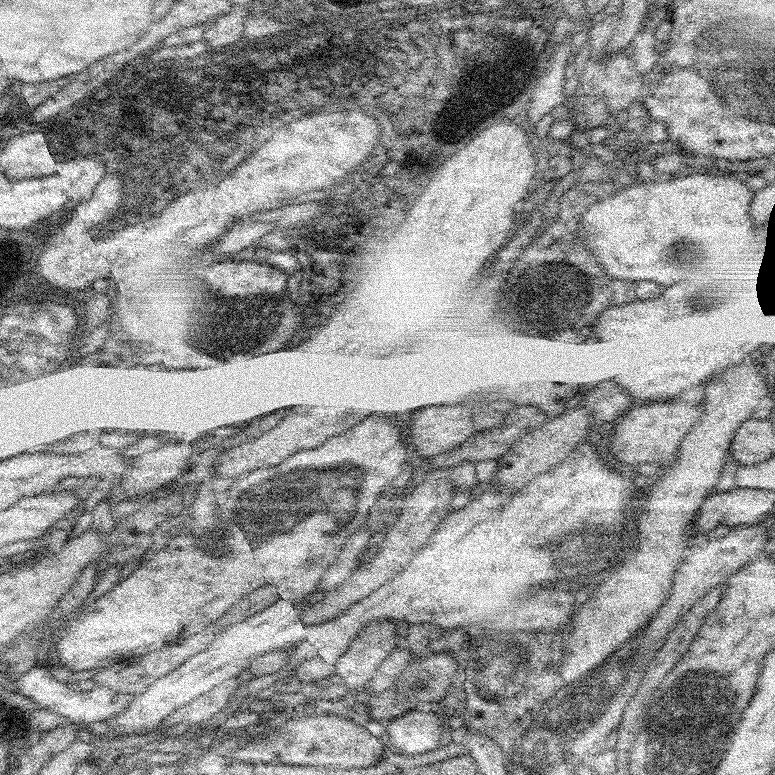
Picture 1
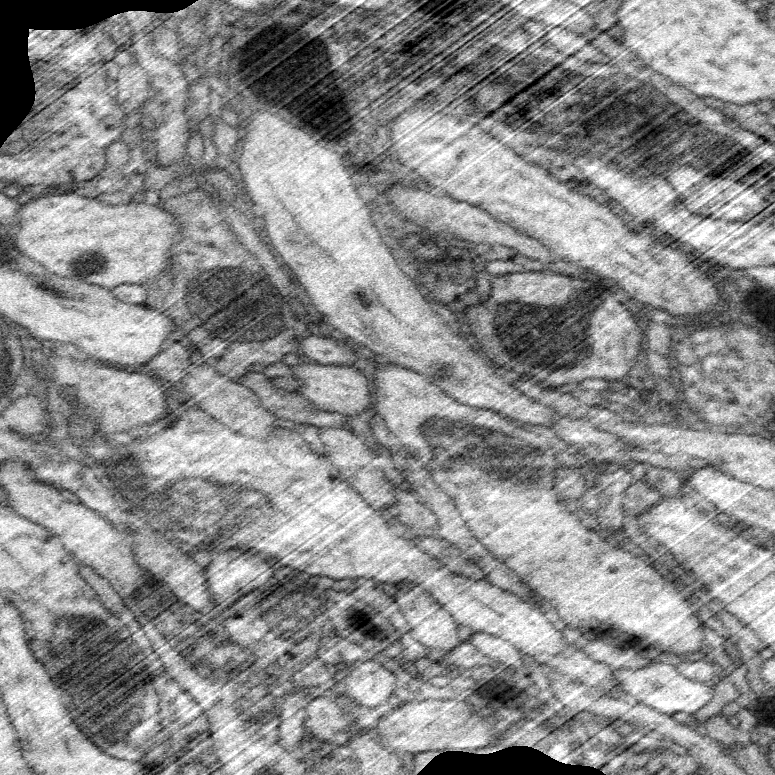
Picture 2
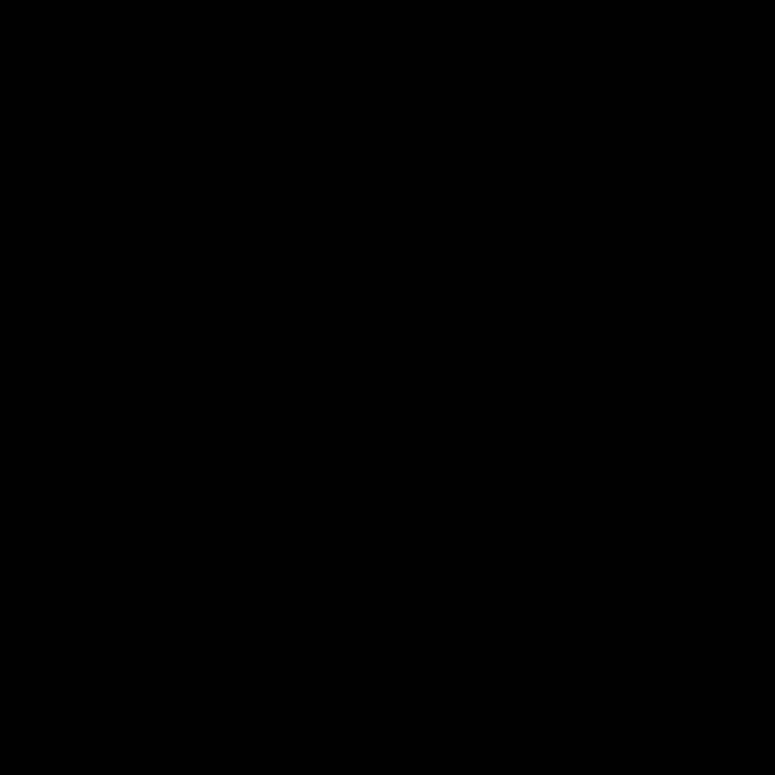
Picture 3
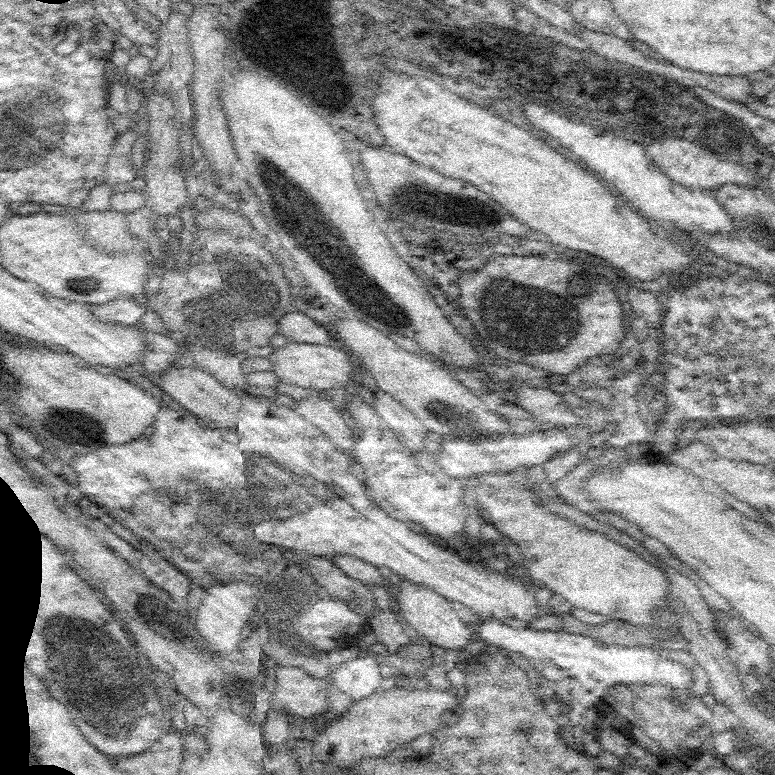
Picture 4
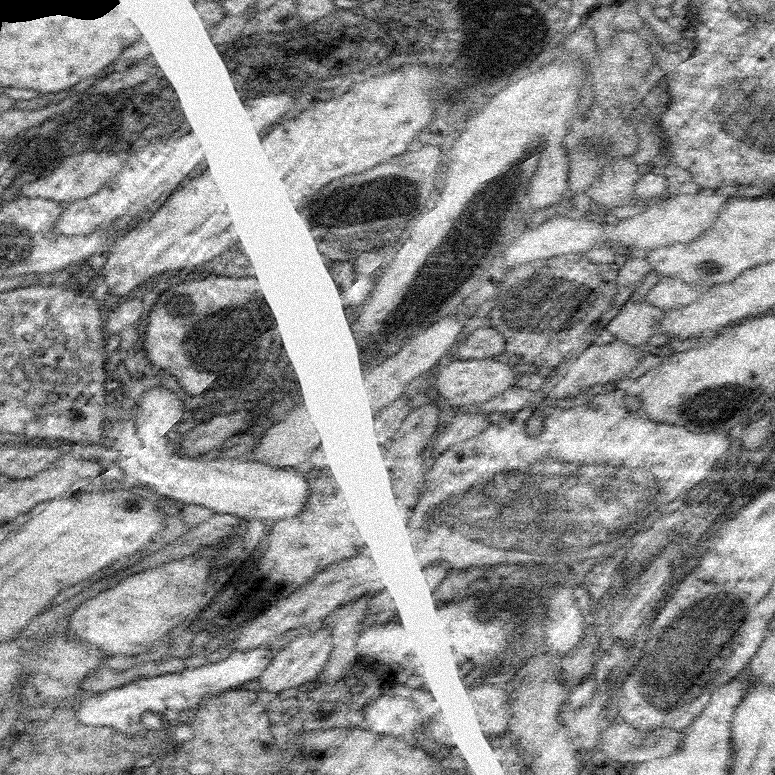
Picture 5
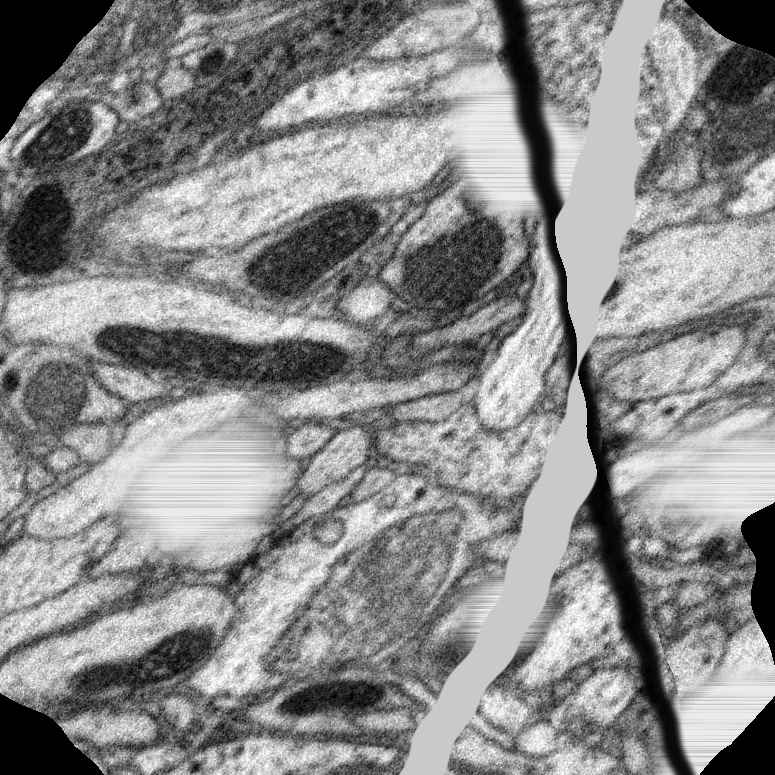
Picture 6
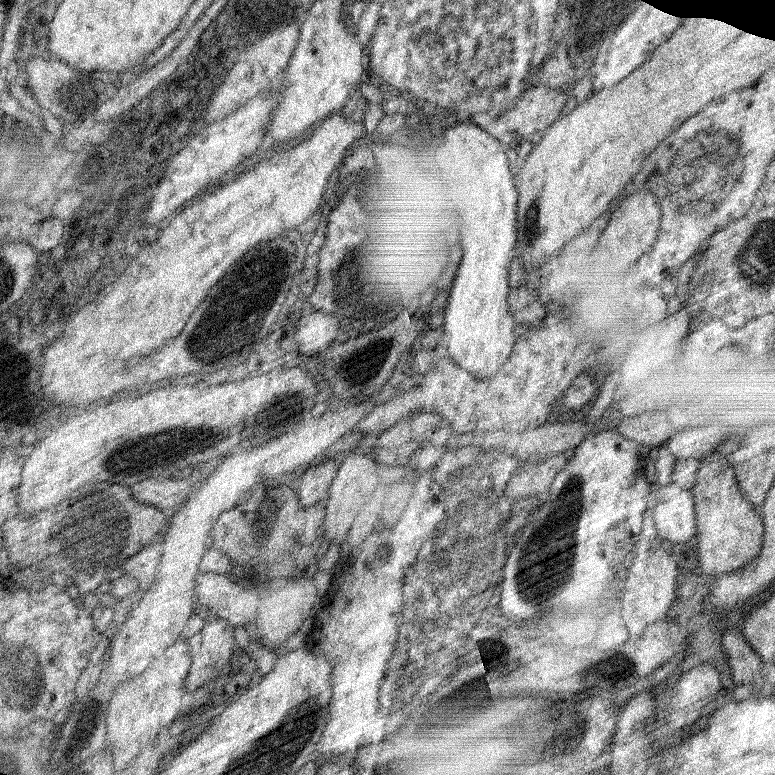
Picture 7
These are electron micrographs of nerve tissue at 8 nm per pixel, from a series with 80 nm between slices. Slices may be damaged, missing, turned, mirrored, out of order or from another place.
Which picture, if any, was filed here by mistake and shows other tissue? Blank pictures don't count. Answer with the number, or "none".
none

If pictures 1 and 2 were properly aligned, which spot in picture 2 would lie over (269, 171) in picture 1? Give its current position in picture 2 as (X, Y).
(509, 184)

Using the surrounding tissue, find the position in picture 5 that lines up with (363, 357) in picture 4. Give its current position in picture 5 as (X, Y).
(417, 373)

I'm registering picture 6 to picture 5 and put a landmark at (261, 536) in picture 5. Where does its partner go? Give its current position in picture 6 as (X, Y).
(551, 407)

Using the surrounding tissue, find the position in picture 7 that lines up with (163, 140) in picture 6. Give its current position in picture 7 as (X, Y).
(81, 259)

